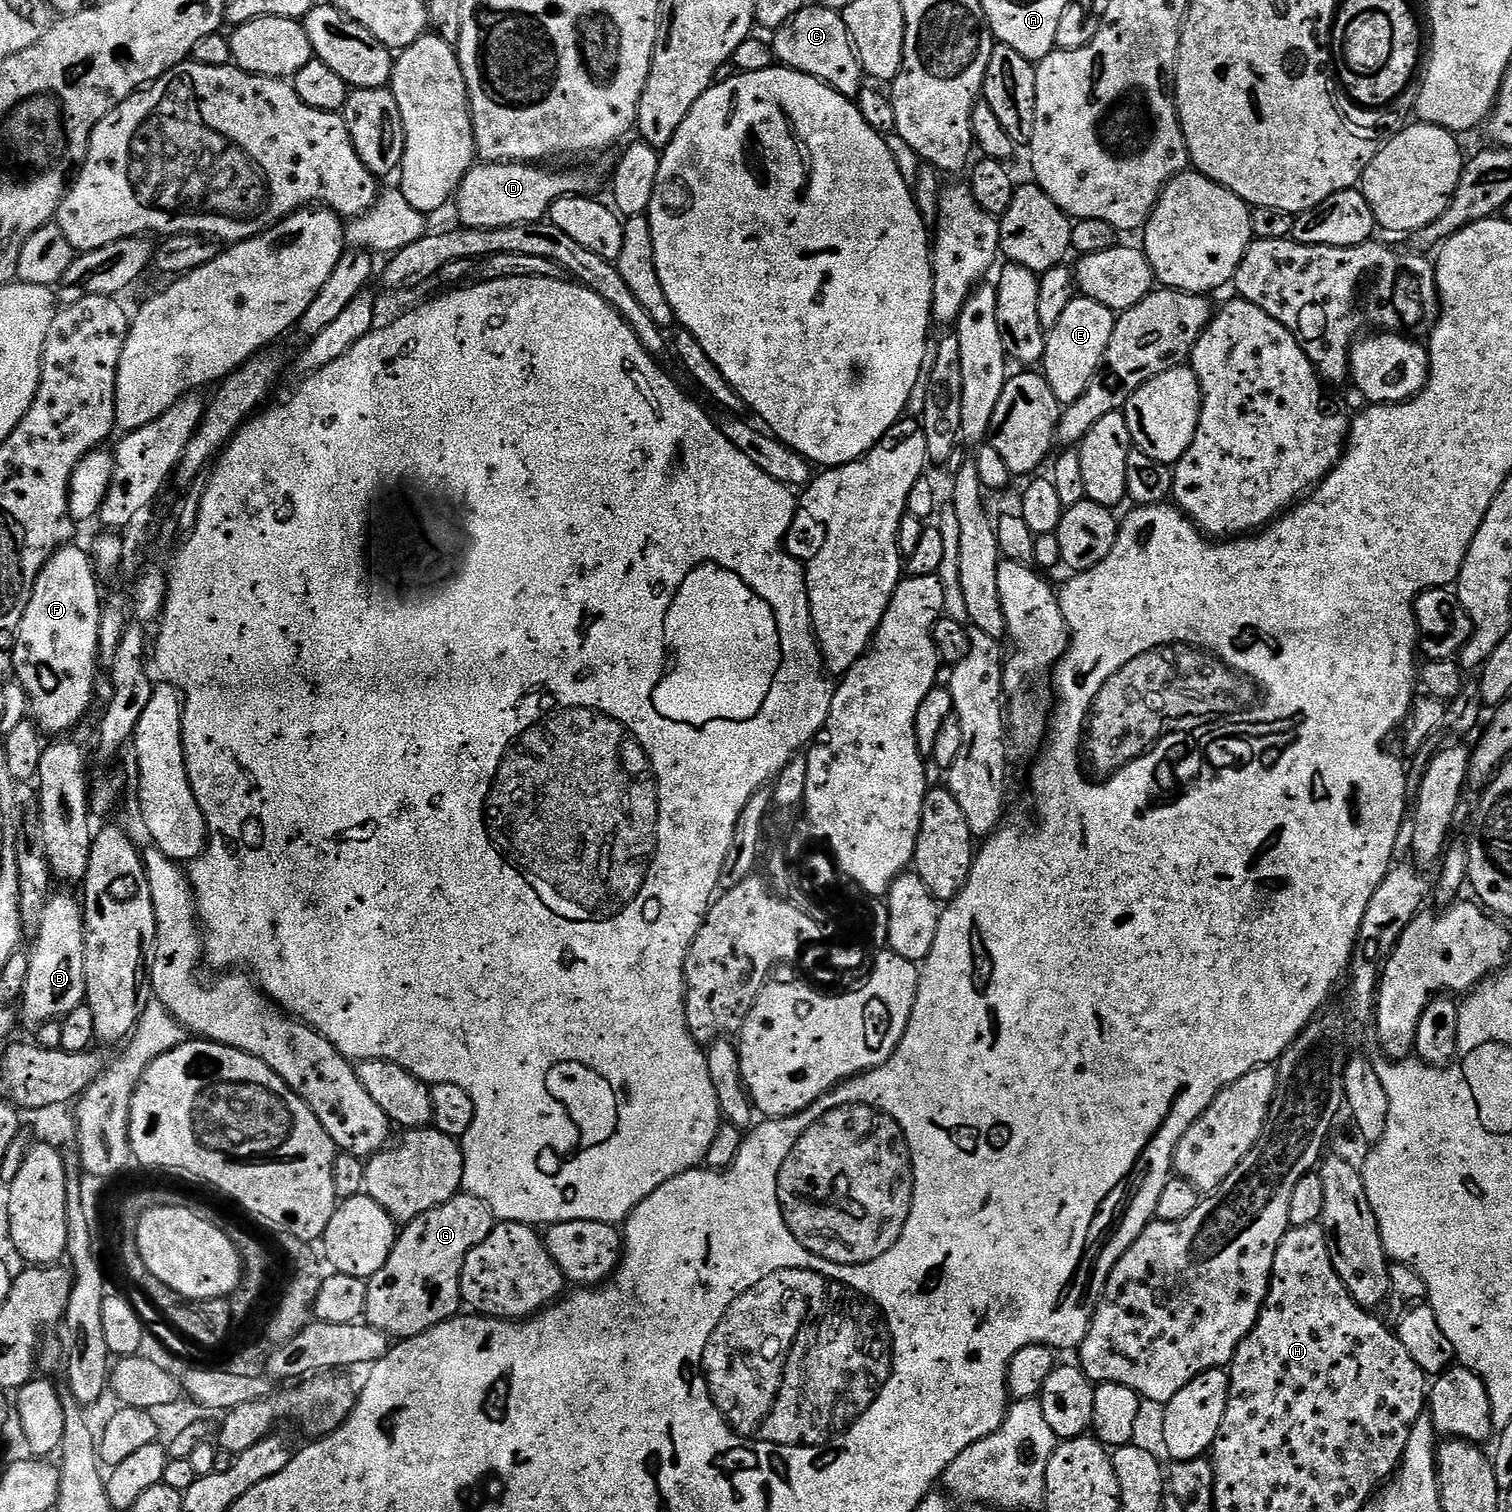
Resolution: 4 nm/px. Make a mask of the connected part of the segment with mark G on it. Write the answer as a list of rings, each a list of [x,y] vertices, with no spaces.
[[[457,1194],[454,1198],[450,1198],[450,1202],[434,1206],[434,1210],[426,1210],[426,1214],[403,1225],[399,1229],[390,1258],[386,1258],[386,1266],[382,1266],[382,1270],[378,1270],[378,1274],[374,1274],[368,1280],[363,1319],[369,1326],[377,1328],[389,1338],[417,1336],[442,1322],[451,1320],[462,1308],[460,1279],[466,1254],[474,1250],[478,1242],[485,1240],[497,1223],[490,1206],[486,1206],[484,1200],[467,1194]]]

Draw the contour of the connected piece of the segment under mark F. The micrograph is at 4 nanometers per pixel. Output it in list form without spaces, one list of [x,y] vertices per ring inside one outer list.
[[[77,546],[59,548],[46,561],[44,568],[34,582],[26,614],[22,614],[20,628],[16,632],[16,642],[11,649],[12,668],[16,671],[15,679],[28,695],[30,716],[38,725],[41,733],[68,734],[72,727],[92,708],[92,696],[98,692],[98,626],[102,611],[102,596],[96,589],[98,573],[93,565],[91,555]]]

